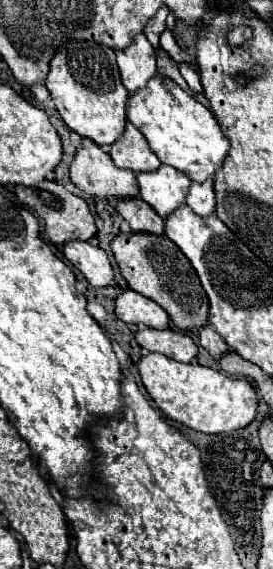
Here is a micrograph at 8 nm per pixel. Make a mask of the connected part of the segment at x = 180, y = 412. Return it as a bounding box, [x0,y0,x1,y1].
[139,354,257,434]

